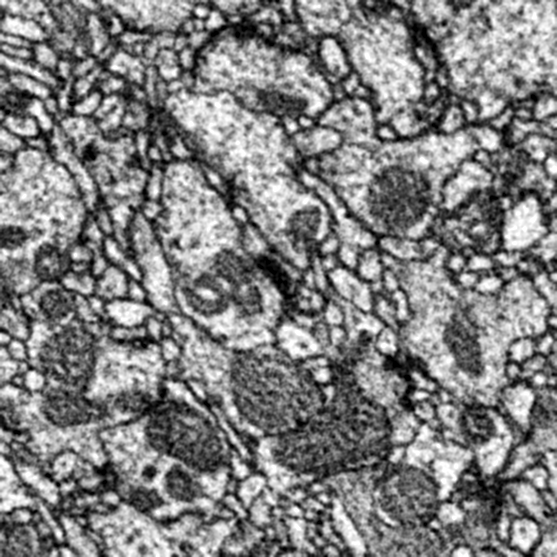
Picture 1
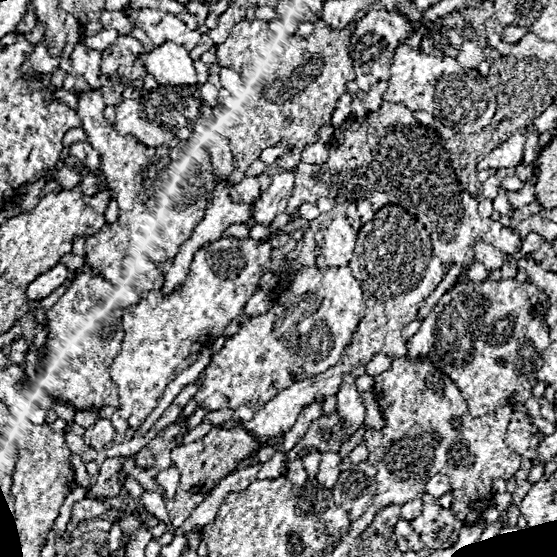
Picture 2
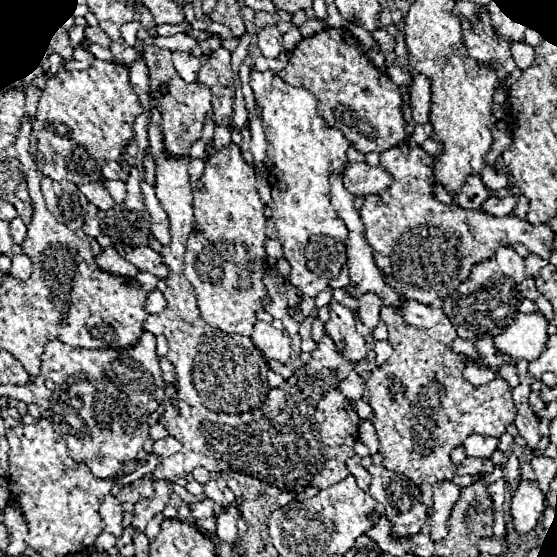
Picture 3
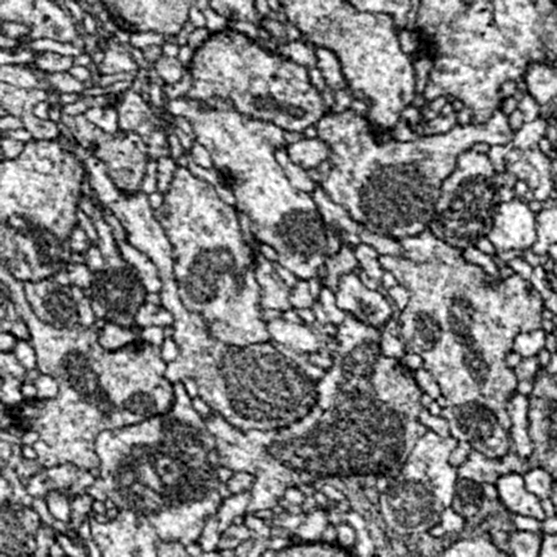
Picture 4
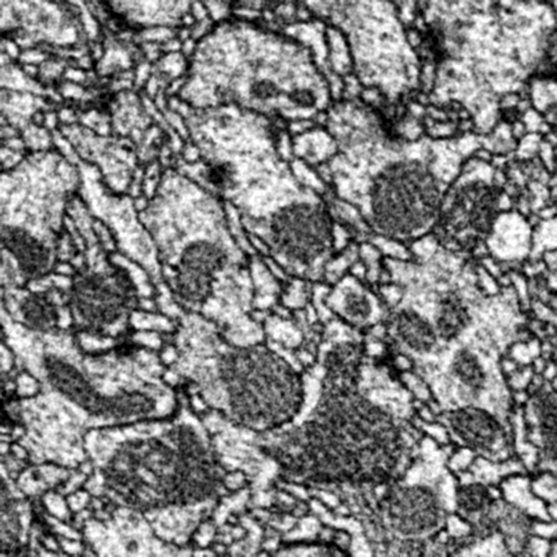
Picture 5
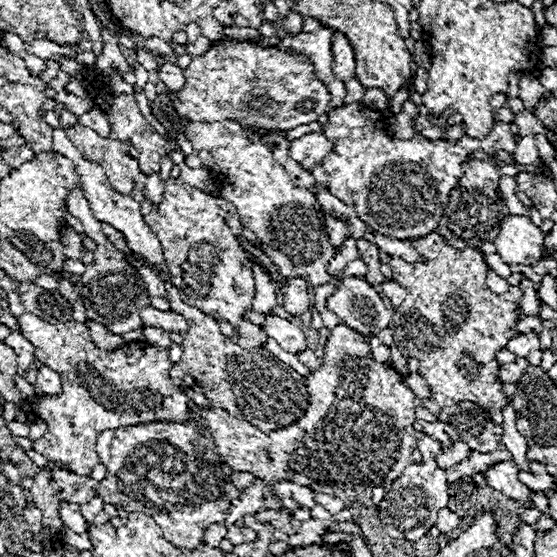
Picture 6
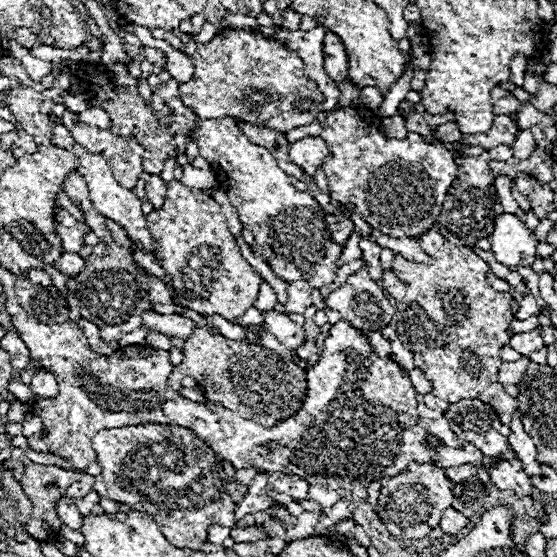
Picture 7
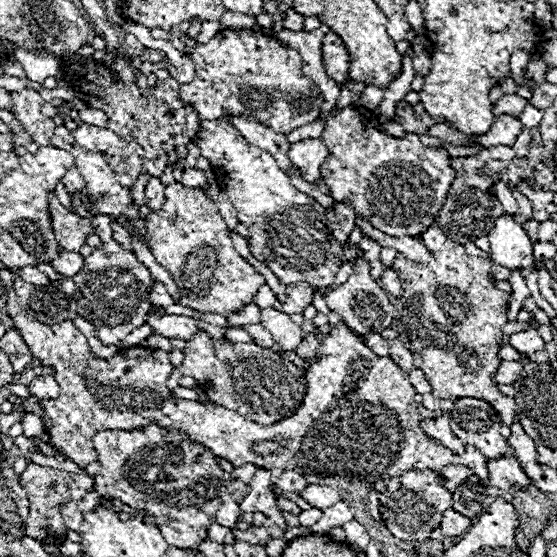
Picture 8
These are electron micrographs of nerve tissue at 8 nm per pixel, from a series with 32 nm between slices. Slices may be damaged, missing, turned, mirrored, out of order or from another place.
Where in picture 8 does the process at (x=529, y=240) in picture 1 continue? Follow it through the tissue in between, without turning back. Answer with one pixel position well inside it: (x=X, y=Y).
(x=510, y=247)

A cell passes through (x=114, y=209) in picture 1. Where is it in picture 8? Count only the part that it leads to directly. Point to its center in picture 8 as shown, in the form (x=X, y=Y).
(x=126, y=158)

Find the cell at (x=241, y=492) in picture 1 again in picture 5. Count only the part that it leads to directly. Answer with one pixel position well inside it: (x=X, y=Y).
(x=235, y=480)

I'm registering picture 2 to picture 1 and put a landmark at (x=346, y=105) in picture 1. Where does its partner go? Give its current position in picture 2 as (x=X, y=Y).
(x=92, y=259)

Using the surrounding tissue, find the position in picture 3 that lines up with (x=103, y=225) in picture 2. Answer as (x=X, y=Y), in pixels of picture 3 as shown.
(x=434, y=178)

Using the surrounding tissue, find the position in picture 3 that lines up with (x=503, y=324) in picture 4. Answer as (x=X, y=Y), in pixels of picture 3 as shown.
(x=465, y=419)

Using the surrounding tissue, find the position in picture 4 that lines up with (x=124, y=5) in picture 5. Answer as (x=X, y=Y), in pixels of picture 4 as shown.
(x=123, y=8)

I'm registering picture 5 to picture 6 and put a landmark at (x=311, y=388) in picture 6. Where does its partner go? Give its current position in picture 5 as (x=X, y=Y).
(x=302, y=382)

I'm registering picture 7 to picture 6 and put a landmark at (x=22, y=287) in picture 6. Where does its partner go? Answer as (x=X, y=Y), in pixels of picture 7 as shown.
(x=19, y=284)

